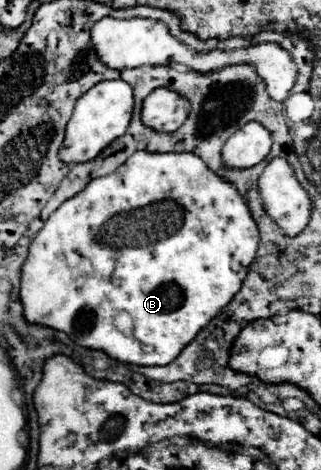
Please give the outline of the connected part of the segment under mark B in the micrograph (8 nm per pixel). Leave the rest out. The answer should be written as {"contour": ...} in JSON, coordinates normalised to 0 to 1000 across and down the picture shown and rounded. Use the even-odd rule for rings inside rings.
{"contour":[[[421,321],[364,364],[290,381],[252,411],[209,423],[140,474],[140,483],[115,496],[97,517],[90,547],[72,564],[65,585],[65,640],[78,657],[78,679],[90,687],[128,687],[184,704],[202,704],[240,734],[277,743],[321,743],[340,760],[371,764],[383,772],[414,777],[520,777],[533,772],[601,721],[607,713],[732,632],[751,615],[751,602],[782,568],[807,517],[807,487],[801,470],[788,466],[763,419],[738,406],[720,385],[701,385],[670,364],[657,364],[632,338],[595,321],[570,326],[464,326],[464,321]],[[393,664],[414,679],[414,709],[393,713],[371,709],[355,689],[358,674]]]}

